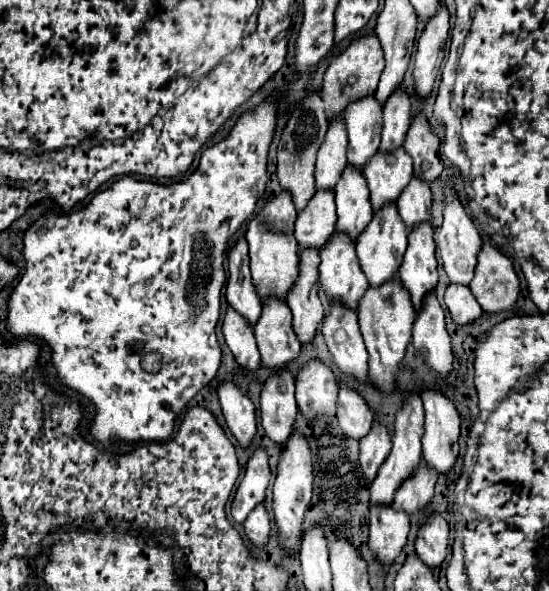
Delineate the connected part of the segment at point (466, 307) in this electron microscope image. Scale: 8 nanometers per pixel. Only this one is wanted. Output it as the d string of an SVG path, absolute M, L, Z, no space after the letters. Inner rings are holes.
M449 284L447 292L445 292L445 304L447 304L447 310L451 314L451 320L457 326L471 324L471 322L475 322L483 314L483 310L477 304L475 296L471 294L469 286Z

